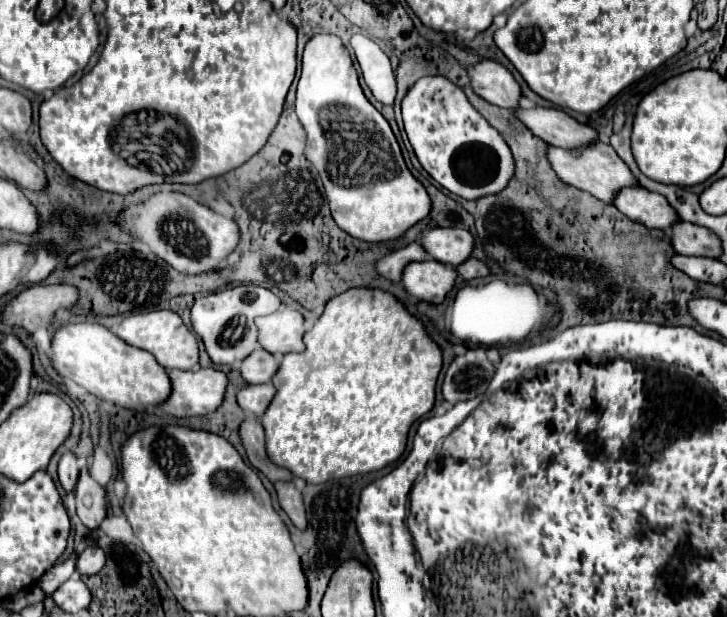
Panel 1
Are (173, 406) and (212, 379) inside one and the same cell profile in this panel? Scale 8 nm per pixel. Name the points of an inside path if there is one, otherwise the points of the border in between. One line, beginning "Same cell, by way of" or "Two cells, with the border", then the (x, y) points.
Same cell, by way of (192, 394)

